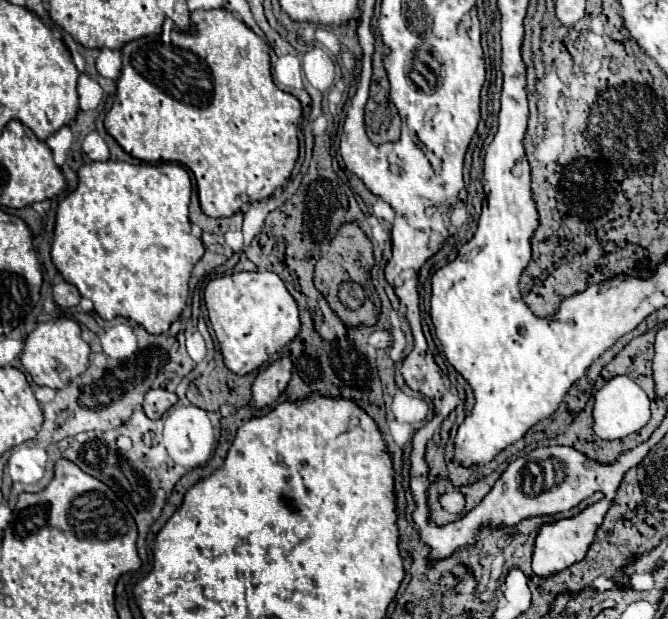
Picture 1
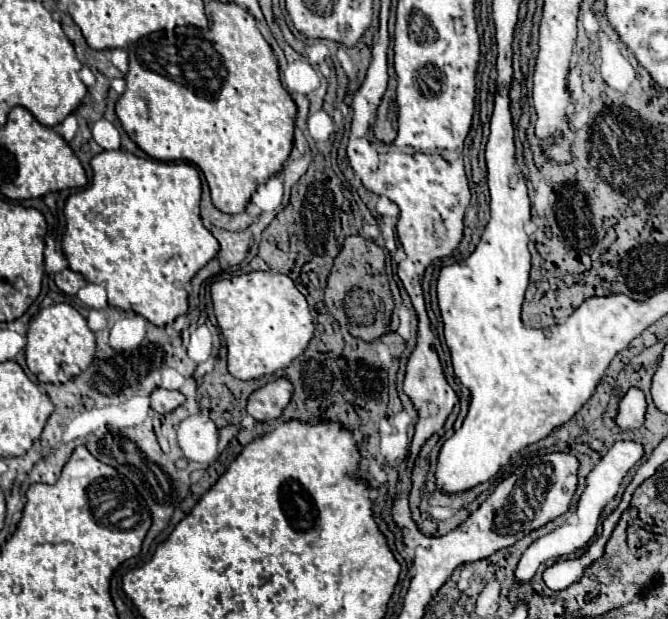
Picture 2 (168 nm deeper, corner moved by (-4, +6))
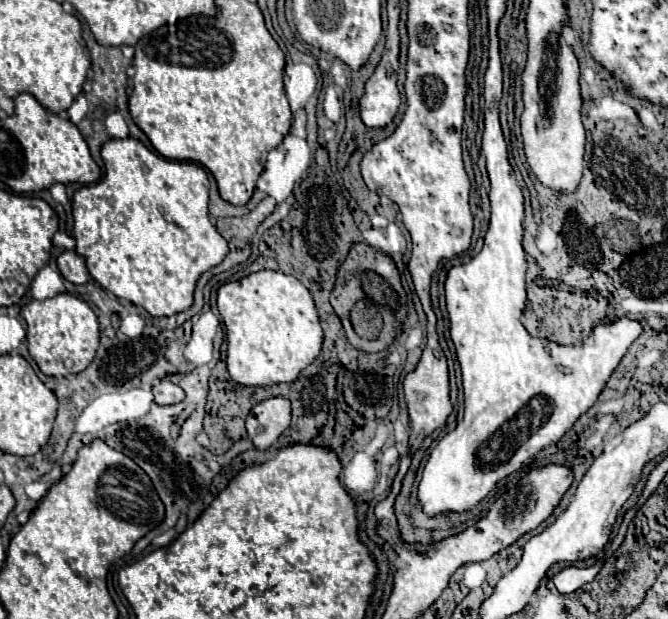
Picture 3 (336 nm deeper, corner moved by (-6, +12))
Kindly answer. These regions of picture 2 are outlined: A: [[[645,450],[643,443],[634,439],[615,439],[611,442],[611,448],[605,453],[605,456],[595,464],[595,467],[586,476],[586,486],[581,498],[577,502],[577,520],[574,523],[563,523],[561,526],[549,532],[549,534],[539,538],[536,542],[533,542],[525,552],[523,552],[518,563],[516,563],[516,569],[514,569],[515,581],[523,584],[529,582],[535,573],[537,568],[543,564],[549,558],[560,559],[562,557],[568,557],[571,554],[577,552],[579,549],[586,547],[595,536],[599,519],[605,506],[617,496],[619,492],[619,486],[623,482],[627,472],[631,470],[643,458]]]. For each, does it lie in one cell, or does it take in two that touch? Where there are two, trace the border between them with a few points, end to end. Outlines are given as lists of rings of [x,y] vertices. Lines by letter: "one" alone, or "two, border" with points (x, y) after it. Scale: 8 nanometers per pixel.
A: one

